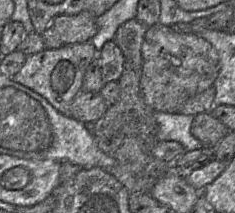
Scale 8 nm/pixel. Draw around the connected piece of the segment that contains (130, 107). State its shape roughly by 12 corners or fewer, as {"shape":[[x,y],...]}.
{"shape":[[124,22],[118,100],[94,122],[109,173],[130,194],[151,193],[172,166],[153,155],[155,111],[141,96],[148,27]]}

